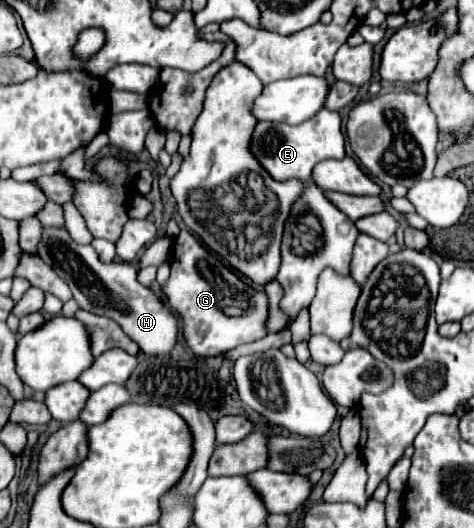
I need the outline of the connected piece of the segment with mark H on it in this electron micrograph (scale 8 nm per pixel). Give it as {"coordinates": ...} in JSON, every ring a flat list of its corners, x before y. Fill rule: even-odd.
{"coordinates":[[42,226,38,256,70,286,72,296,82,310,108,316,118,322,144,354,156,356,174,348,176,336,180,332,178,318,168,306,164,306,160,296,136,280,136,268,132,264,120,260,102,264,92,246,78,244,70,238,66,226]]}

